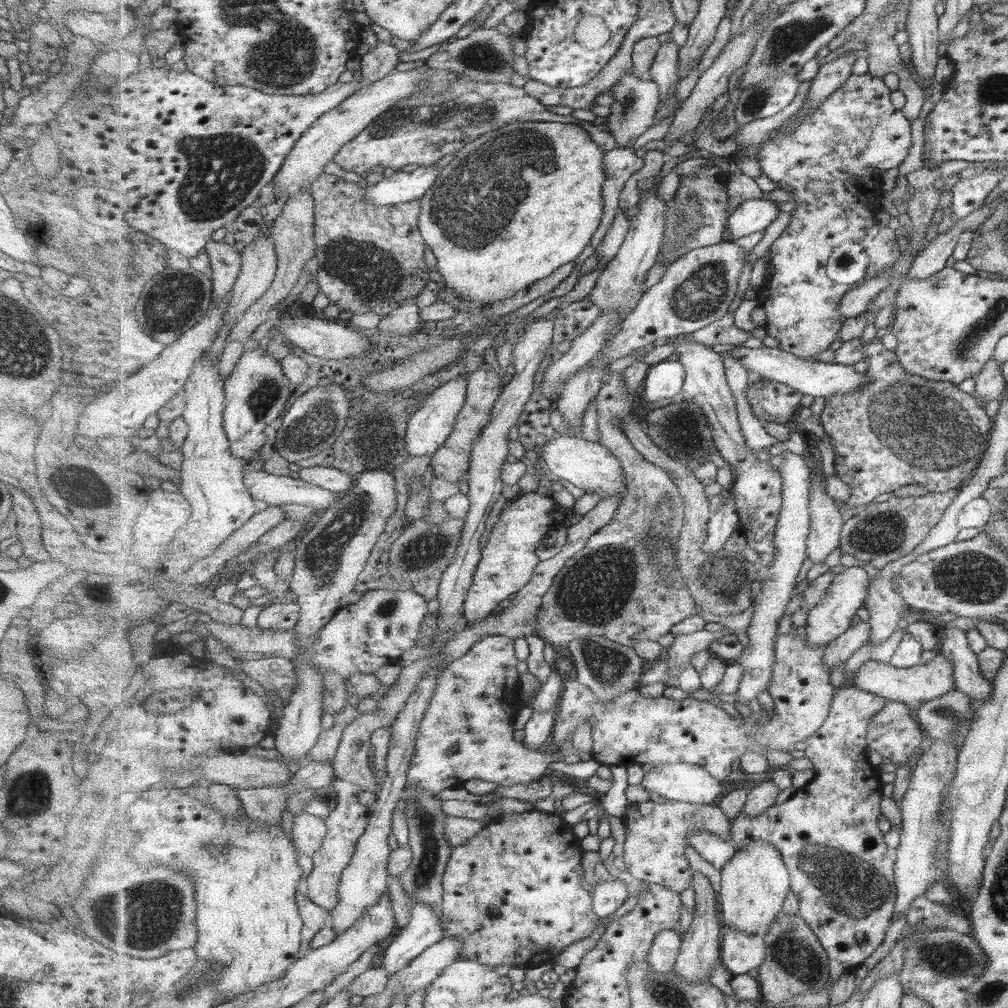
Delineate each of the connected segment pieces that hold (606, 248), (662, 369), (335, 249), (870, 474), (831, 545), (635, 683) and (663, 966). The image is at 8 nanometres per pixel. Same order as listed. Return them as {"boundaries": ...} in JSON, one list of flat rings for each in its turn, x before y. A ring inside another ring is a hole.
{"boundaries":[[[618,209,617,214,607,230,602,242,595,248,599,265,607,266,617,253,621,250,621,246,626,241,627,233,631,229,631,218,625,216,625,212]],[[663,361,647,370,643,397,640,402,649,404,682,394,686,381,685,365,681,361]],[[326,173,315,179,311,189,316,214,314,222,318,259,316,282,319,291,326,295,332,304,336,304,340,311,352,314,375,312,384,317,393,310,401,308,401,304,405,304,407,300,417,298,427,288,431,274,425,262,427,246,420,230,421,199,393,206,375,206,365,200,366,189,355,182,348,182,342,177]],[[879,337,865,343,865,358,864,361,869,364,866,370,871,381,853,392,835,395,825,400,825,406,820,414,820,420,824,427,824,432,833,440,836,458,835,470,836,474,841,477,844,482,852,486,852,498,845,504,848,508,860,510,863,505,871,505,875,503,878,497,886,493,893,493,894,490,899,490,907,485,922,485,925,486,928,492,945,493,949,490,961,488,972,476,981,460,984,458,984,452,988,450,991,431,993,431,994,419,987,416,985,412,984,402,981,402,974,393,963,392,957,384,951,382,941,382,937,380,929,380,924,376,917,376,909,371,906,371,901,366,901,360,895,351,888,350,883,346,883,342]],[[809,455,809,460,812,478,809,490,811,529,807,540,808,558,813,564,823,565,827,556,830,556,835,548,840,548,840,537,847,520,843,518,835,500,828,494,828,478,825,477,822,461,817,459,817,455]],[[581,636,573,640,568,651,572,654,576,666,577,681,587,685,599,697,601,703,609,703,613,697,641,686,639,682,646,660,637,654,634,647,619,644,605,636]],[[667,929,657,933,647,959,650,968,660,974,673,972,684,943,682,938,683,936,679,935,676,929]]]}

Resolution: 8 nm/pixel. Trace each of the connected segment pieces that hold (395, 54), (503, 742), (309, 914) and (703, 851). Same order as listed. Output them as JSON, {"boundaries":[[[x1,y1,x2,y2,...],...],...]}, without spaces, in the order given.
{"boundaries":[[[378,42,377,46,370,48,367,56,361,57,360,73,364,84,370,85,394,73,395,67,401,62,400,54,389,42]],[[489,636,473,644,473,648,463,658,449,663,449,667,441,671,437,691,429,701,429,708,419,728,417,750,411,758,412,768,408,773,406,787,417,783,421,789,436,794,445,788,463,786,466,781,473,779,494,782,497,786,527,785,551,773,551,762,557,762,553,753,546,753,544,749,533,751,523,745,522,741,513,738,513,722,517,712,524,707,517,664,519,658,515,656,515,640,507,636]],[[298,893,296,902,300,908,301,918,304,920,303,944,301,954,304,957,312,950,311,942,313,938,321,932,331,921,331,914,327,908,319,906,317,902,313,902,305,893]],[[695,829,693,833,689,833,689,845,719,871,723,870,737,853,737,849,732,848,727,840,705,829]]]}

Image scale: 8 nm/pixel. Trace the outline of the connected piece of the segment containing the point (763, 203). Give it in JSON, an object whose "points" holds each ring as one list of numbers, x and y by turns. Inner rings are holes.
{"points":[[765,197,740,204,729,216,728,229,731,232,731,240,764,231,769,224,777,220,779,214,781,214,779,202]]}

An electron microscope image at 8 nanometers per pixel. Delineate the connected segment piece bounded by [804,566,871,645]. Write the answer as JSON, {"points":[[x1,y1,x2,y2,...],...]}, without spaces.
{"points":[[851,566,835,575,835,581,831,583,825,597,809,613,804,633,807,633,811,645,829,644,852,628,851,624,853,624,857,610,865,606,864,600,868,596,870,581,869,572,863,566]]}

